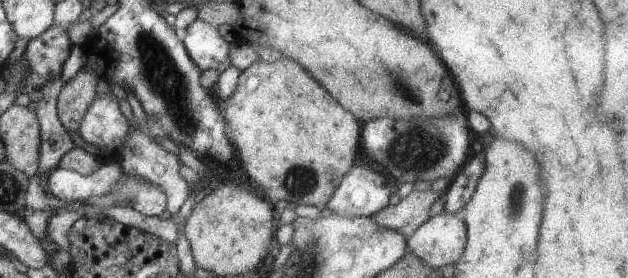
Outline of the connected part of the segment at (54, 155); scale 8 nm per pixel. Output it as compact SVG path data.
M61 75L52 77L40 90L42 95L37 100L38 109L35 111L38 115L38 125L40 125L41 144L40 165L34 176L36 180L38 180L38 175L44 175L58 168L58 163L65 153L74 147L78 148L78 144L71 140L58 119L57 99L62 86Z

